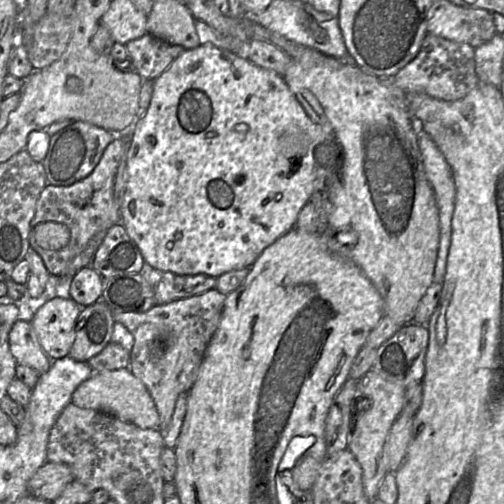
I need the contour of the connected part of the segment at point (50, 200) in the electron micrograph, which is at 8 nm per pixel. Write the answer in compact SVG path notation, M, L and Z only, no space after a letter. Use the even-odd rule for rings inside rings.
M114 139L105 148L99 163L86 178L69 186L48 184L41 192L36 203L35 215L30 222L28 240L29 247L41 256L51 276L64 276L69 263L92 237L98 233L106 233L109 228L120 222L120 206L115 201L114 185L121 158L122 141ZM44 222L57 222L68 227L70 236L65 246L57 250L45 250L38 246L35 241L35 227Z

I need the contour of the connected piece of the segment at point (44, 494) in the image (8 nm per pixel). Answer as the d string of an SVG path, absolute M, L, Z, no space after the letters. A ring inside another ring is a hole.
M46 462L27 484L28 494L52 502L74 481L70 468L61 463Z

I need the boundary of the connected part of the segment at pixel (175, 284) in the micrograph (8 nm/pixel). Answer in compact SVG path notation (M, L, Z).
M146 265L141 274L154 291L156 305L205 293L217 284L217 278L205 274L178 275Z

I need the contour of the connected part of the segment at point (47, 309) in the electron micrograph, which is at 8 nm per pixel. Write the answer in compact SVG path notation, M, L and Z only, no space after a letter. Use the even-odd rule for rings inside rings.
M66 293L58 294L32 311L32 327L44 352L52 359L69 354L81 307Z

